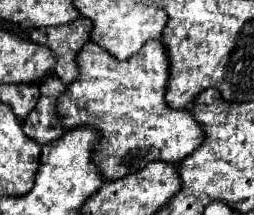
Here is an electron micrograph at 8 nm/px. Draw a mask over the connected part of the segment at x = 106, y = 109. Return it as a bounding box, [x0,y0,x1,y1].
[57,41,201,181]

